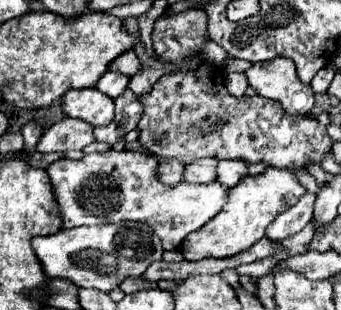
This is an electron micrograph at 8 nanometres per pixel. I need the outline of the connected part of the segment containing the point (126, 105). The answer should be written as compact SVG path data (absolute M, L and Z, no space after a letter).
M131 90L123 92L123 96L115 98L115 118L109 126L95 128L95 138L99 142L109 142L109 144L123 140L123 136L137 126L141 114L143 114L143 104L139 104L139 102L141 100Z

